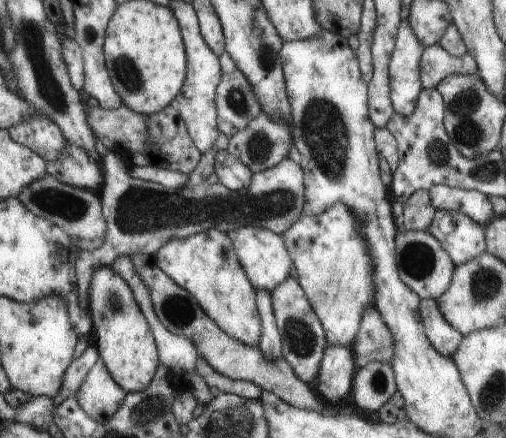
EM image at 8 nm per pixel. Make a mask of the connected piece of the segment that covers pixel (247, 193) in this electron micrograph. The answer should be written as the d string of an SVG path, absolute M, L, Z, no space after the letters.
M108 148L102 158L104 184L100 190L102 214L108 222L106 240L102 248L94 252L80 252L76 262L78 272L78 294L80 306L90 308L90 286L92 276L98 268L108 268L116 258L142 252L144 256L154 256L164 244L172 240L184 240L198 236L208 230L228 232L232 228L266 228L274 234L286 232L302 216L304 206L304 170L296 158L286 158L278 166L272 166L264 172L256 172L248 188L228 190L224 184L216 186L182 186L182 188L164 188L154 182L144 182L130 178L126 166L118 154Z

